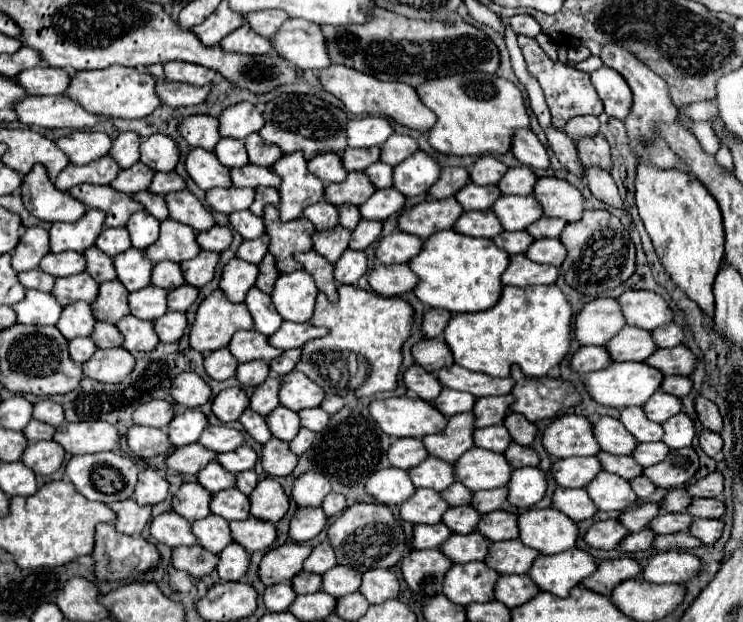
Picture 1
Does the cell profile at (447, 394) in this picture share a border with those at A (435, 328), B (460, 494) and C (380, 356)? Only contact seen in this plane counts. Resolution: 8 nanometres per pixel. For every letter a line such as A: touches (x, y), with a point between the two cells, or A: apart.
A: apart
B: apart
C: apart

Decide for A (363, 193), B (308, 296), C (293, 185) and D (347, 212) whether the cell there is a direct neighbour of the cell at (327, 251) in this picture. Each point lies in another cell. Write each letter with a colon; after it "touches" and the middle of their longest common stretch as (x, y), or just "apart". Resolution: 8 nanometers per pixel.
A: apart
B: apart
C: apart
D: touches (344, 228)

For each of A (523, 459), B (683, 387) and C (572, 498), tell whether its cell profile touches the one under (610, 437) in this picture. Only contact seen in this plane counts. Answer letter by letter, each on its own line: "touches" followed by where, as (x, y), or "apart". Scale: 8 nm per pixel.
A: apart
B: apart
C: apart

